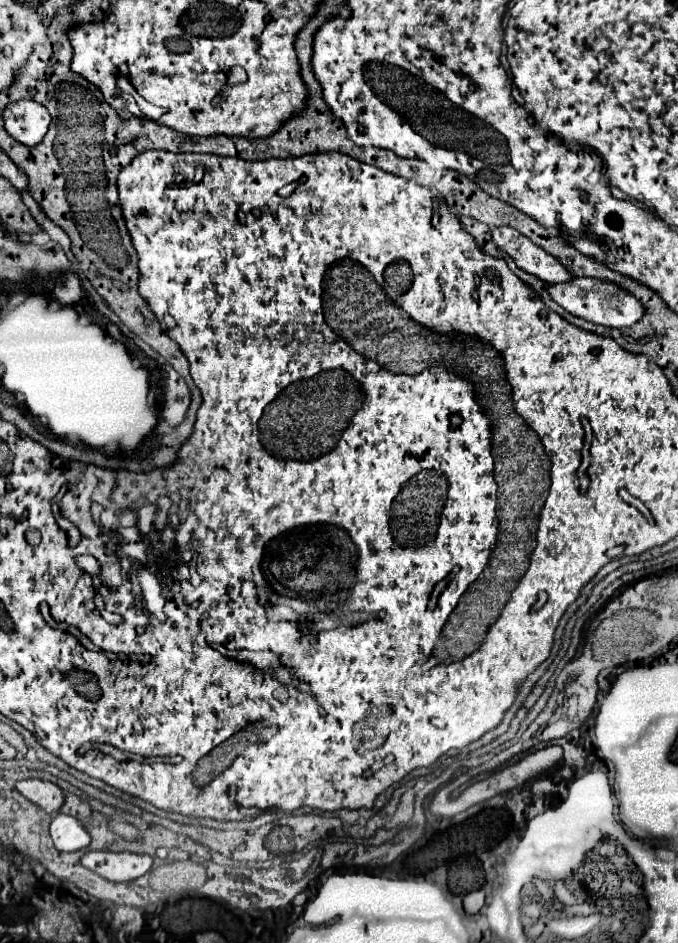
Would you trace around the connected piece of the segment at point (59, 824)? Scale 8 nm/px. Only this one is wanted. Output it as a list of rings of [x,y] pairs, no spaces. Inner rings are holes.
[[[61,812],[51,822],[51,840],[59,852],[77,852],[87,848],[91,842],[83,824],[77,818]]]

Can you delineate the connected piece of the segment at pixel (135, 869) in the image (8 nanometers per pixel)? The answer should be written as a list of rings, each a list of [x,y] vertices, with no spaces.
[[[85,852],[81,856],[81,866],[103,876],[111,882],[131,882],[153,866],[153,858],[147,854],[129,852]]]

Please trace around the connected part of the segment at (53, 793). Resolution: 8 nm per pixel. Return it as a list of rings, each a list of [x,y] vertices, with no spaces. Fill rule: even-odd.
[[[21,780],[21,782],[15,784],[15,788],[17,788],[17,792],[21,796],[25,796],[29,802],[33,802],[35,806],[39,806],[47,814],[57,812],[59,806],[63,804],[63,792],[53,782]]]

